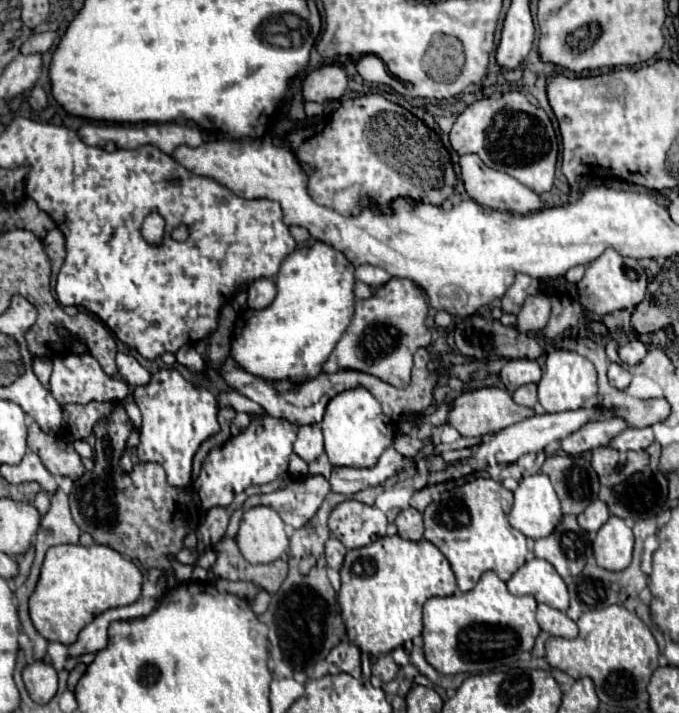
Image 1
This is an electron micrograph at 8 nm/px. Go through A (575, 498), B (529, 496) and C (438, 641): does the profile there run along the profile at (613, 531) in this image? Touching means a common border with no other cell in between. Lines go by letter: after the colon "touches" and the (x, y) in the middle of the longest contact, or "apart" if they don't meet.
A: apart
B: apart
C: apart

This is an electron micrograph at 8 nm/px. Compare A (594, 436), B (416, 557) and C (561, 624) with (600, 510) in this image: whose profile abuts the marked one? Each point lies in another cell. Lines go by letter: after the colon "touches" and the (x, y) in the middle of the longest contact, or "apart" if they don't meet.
A: apart
B: apart
C: apart

